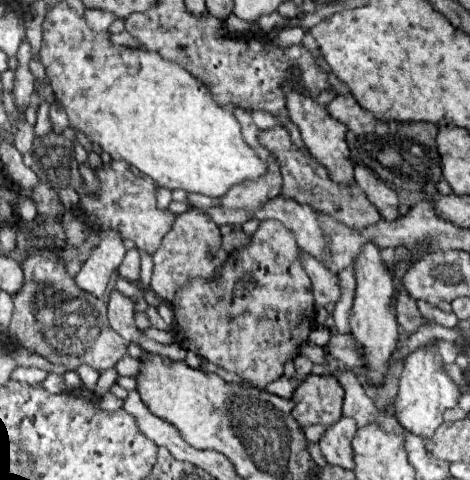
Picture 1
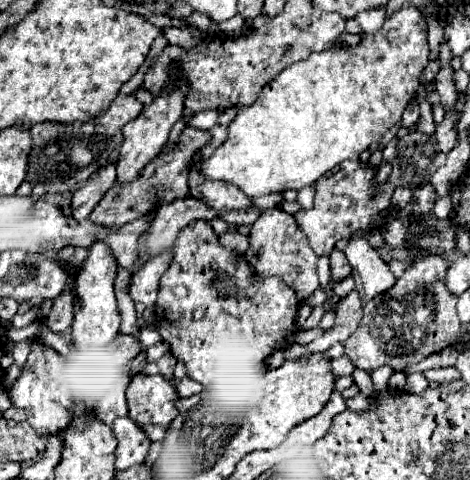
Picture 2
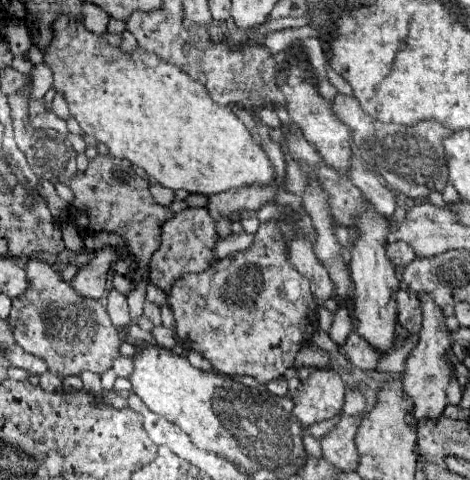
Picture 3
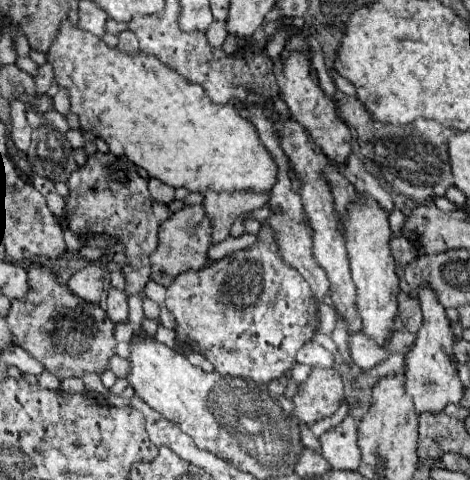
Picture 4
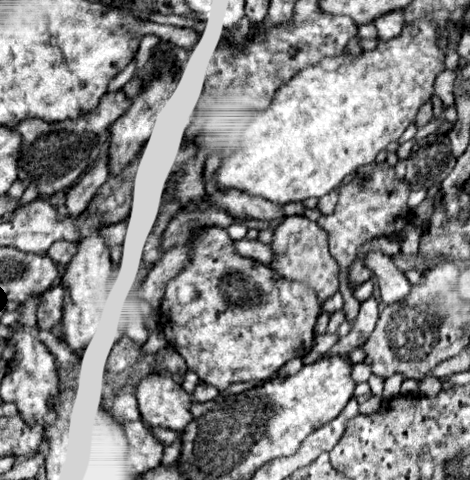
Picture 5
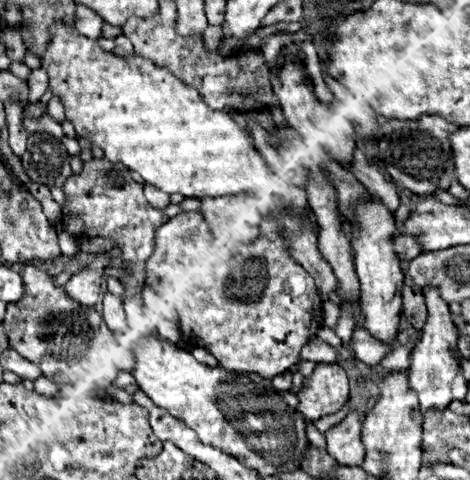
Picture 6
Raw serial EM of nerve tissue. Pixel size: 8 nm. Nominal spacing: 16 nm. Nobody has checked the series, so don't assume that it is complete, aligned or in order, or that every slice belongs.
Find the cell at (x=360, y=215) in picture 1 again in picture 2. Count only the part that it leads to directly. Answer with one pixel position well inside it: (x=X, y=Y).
(x=165, y=179)

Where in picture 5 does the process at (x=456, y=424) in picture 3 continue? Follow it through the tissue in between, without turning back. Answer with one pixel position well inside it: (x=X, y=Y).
(x=10, y=436)

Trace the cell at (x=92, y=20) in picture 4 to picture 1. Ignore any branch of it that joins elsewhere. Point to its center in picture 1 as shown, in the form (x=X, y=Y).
(x=99, y=20)

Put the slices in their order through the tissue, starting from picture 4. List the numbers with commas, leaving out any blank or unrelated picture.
4, 6, 3, 5, 2, 1

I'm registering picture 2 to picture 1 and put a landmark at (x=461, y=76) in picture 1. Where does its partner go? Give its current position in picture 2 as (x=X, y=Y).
(x=8, y=76)

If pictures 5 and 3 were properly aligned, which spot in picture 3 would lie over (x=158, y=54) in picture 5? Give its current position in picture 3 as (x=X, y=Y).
(x=302, y=57)

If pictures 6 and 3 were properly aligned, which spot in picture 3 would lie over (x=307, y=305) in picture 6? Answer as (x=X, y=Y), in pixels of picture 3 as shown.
(x=302, y=310)

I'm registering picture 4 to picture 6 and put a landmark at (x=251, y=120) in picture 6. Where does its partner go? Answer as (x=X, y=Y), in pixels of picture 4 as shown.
(x=256, y=115)

